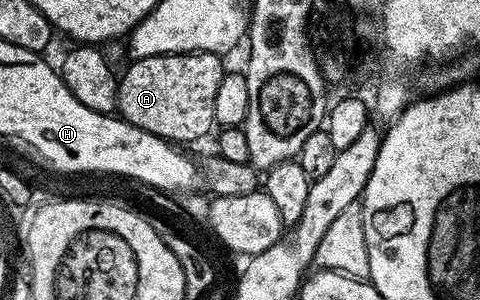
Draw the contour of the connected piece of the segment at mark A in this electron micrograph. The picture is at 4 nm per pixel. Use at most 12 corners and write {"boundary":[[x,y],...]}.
{"boundary":[[166,53],[119,77],[118,116],[165,141],[216,128],[218,53]]}

